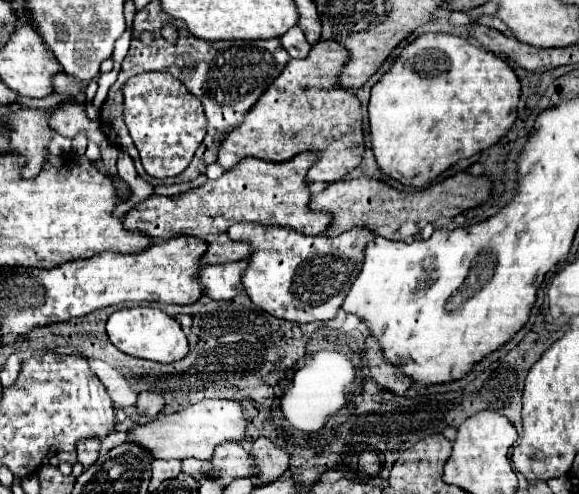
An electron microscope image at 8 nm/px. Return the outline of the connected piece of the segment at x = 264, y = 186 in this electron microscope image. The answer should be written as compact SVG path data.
M303 152L285 164L273 164L265 160L245 158L235 168L227 170L217 180L207 180L201 188L195 188L177 196L157 196L153 194L145 202L137 204L125 214L125 226L129 230L139 230L155 240L169 240L181 234L199 236L207 240L209 250L203 256L203 264L223 264L233 260L245 260L251 256L251 246L235 246L227 238L227 230L235 222L261 222L289 226L303 234L323 234L331 226L329 212L317 212L309 208L309 182L307 170L315 162L313 152Z

